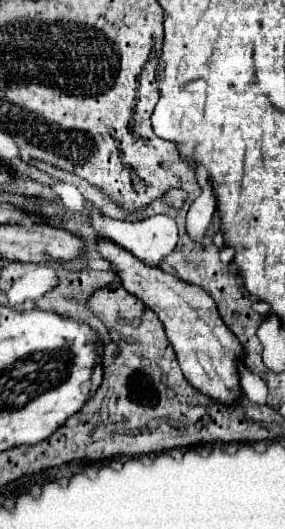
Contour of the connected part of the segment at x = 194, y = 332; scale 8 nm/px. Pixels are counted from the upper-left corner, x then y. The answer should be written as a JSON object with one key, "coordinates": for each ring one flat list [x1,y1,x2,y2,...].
{"coordinates":[[100,242,98,250,116,268,122,286,130,294,140,298,148,308,152,308,164,322,166,336,176,350,186,380,194,388,200,388,200,392,206,392,210,398,232,404,240,396,236,362,242,360,242,346,238,344,236,336,224,326,214,300,210,300,206,292,200,292,198,286,188,286,172,274,144,264,140,258,112,242]]}

